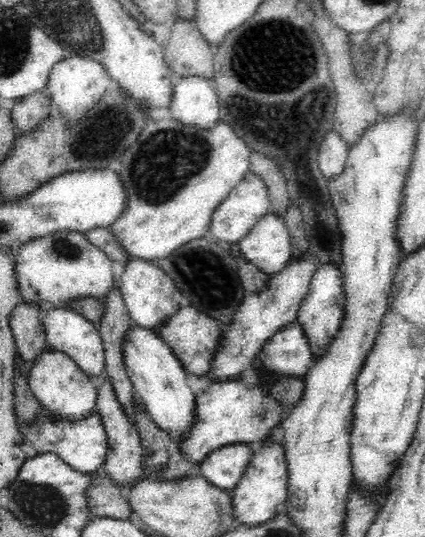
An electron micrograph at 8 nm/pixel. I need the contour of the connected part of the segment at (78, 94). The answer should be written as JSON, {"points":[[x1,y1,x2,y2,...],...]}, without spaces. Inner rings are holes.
{"points":[[72,52,70,57,63,57,53,65,45,89,52,98,52,107,62,111,69,122,76,122,84,116,89,107,93,107,105,95,110,79,101,61]]}

